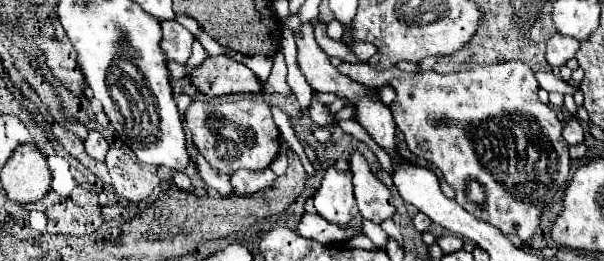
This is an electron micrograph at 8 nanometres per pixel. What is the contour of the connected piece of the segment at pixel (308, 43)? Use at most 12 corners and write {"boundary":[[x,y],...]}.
{"boundary":[[315,27],[295,31],[299,67],[317,93],[367,95],[341,75],[315,41]]}

